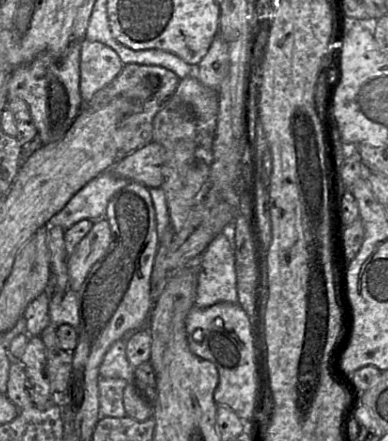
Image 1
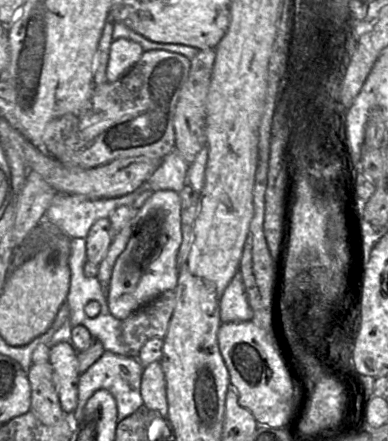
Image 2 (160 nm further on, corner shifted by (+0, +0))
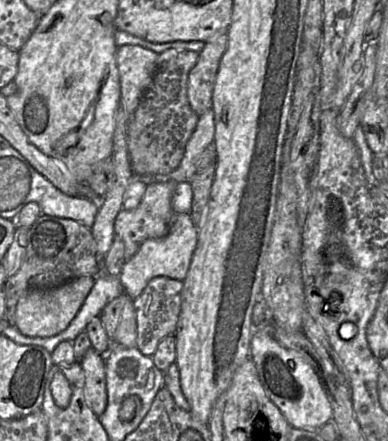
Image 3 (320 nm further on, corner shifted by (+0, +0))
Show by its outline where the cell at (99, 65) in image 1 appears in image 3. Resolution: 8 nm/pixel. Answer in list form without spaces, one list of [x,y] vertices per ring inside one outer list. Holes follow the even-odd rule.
[[[124,45],[117,49],[122,107],[129,115],[129,123],[145,90],[152,82],[158,53],[138,45]]]

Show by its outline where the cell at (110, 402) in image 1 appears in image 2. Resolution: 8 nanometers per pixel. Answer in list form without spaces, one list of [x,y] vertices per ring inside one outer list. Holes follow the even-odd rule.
[[[105,351],[104,354],[87,371],[80,375],[78,382],[78,403],[73,417],[81,420],[87,400],[97,390],[107,390],[114,397],[117,405],[117,422],[135,413],[142,405],[143,400],[140,393],[141,378],[144,367],[139,360],[132,356],[124,356]]]

